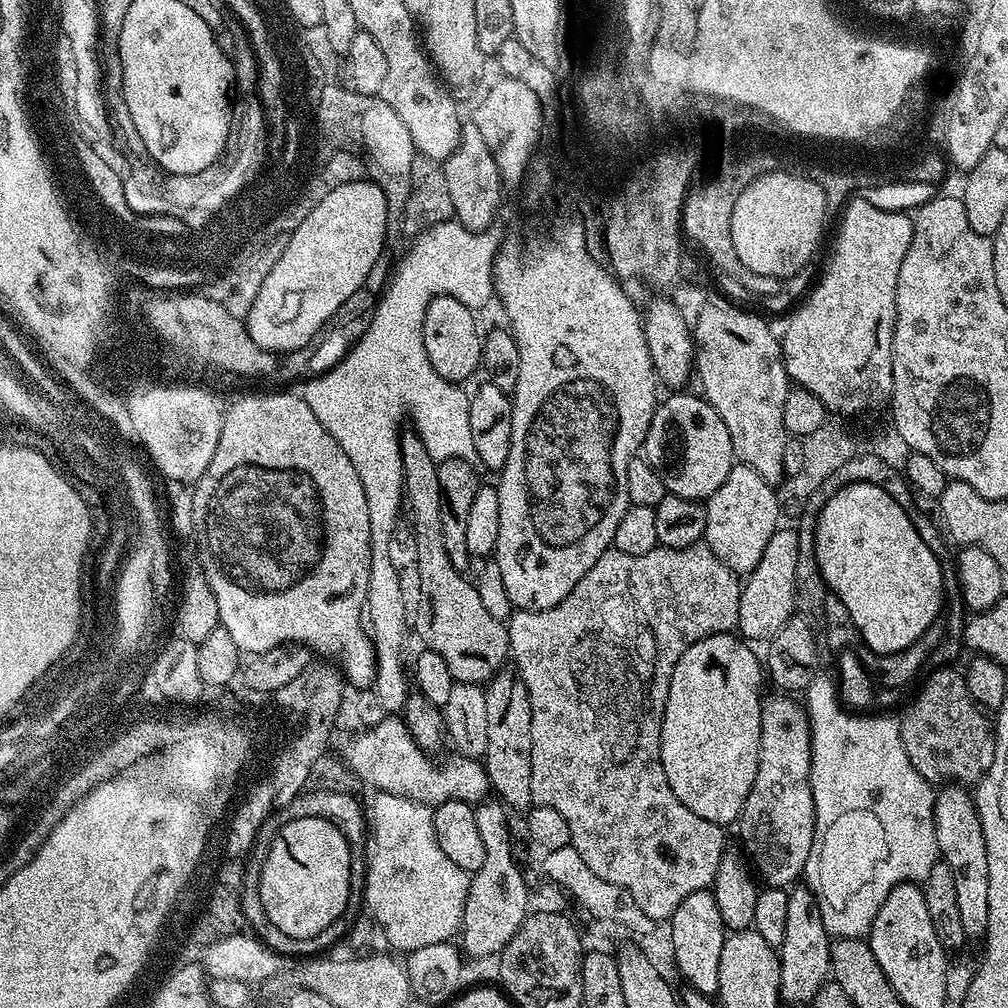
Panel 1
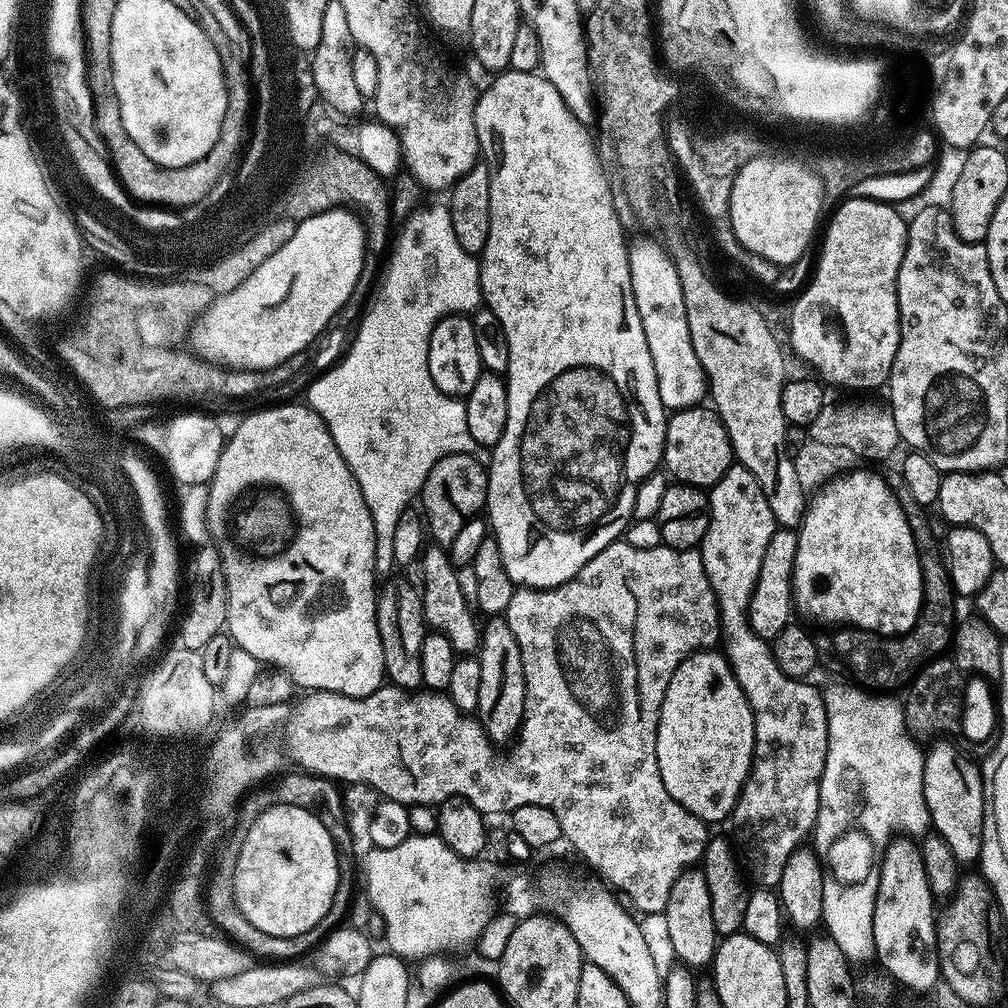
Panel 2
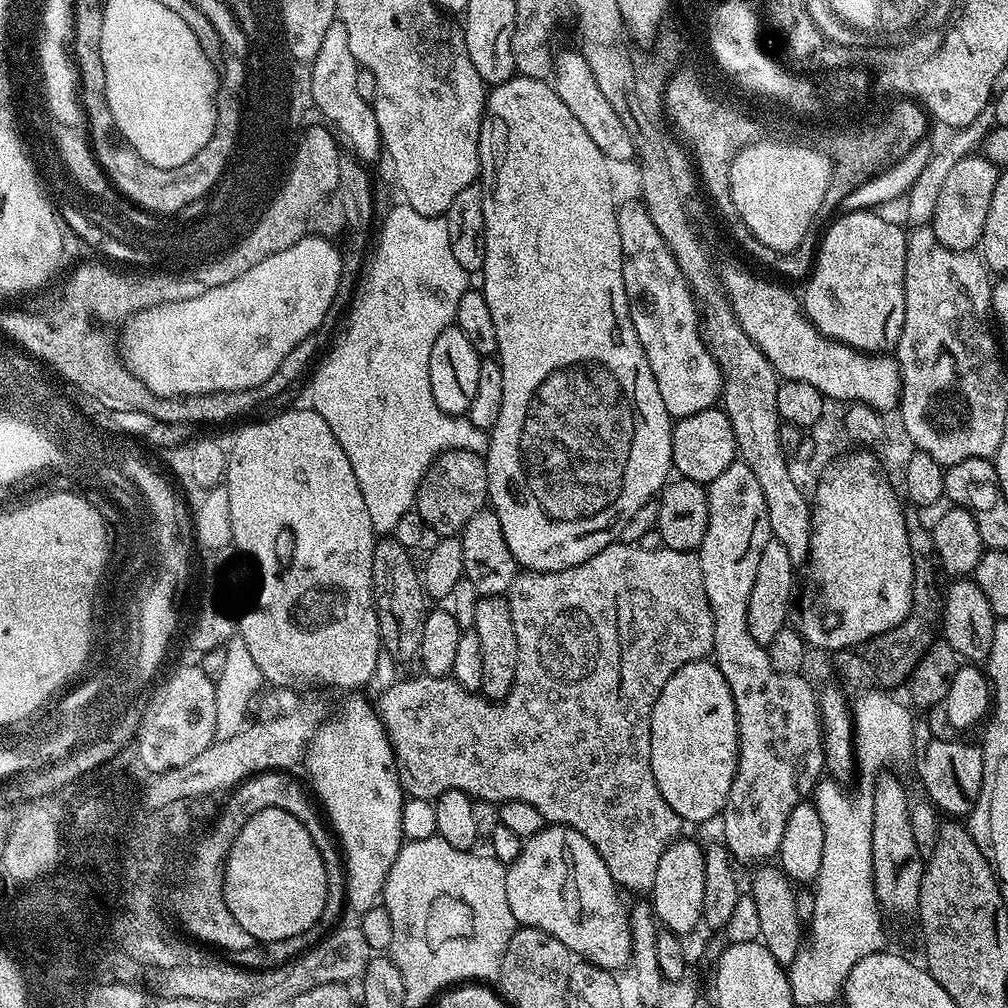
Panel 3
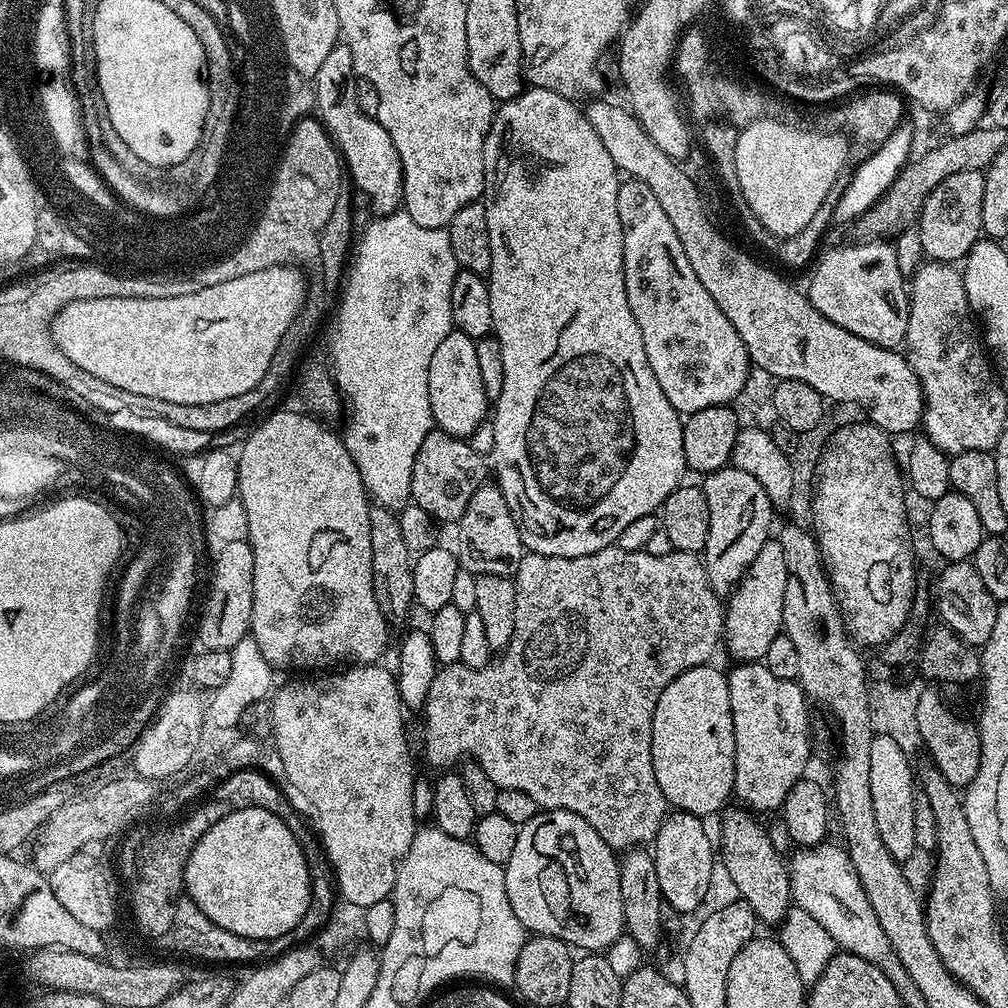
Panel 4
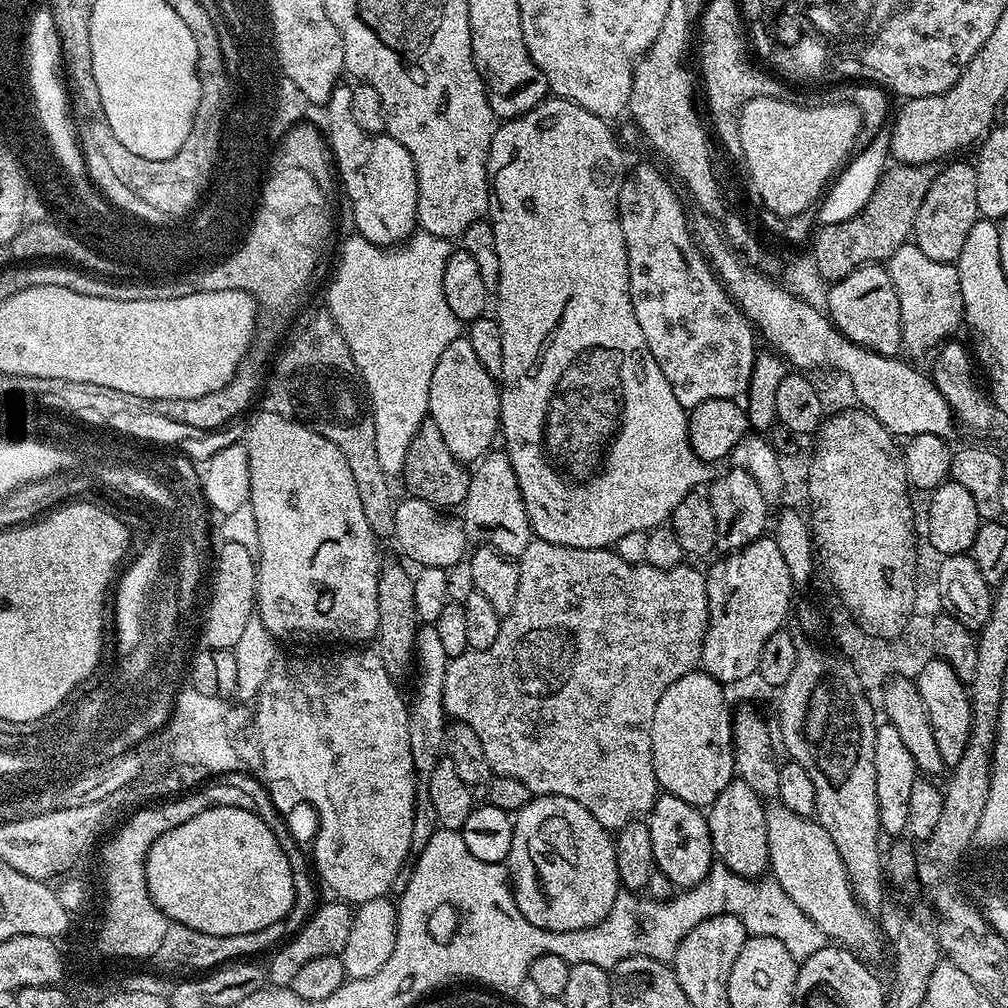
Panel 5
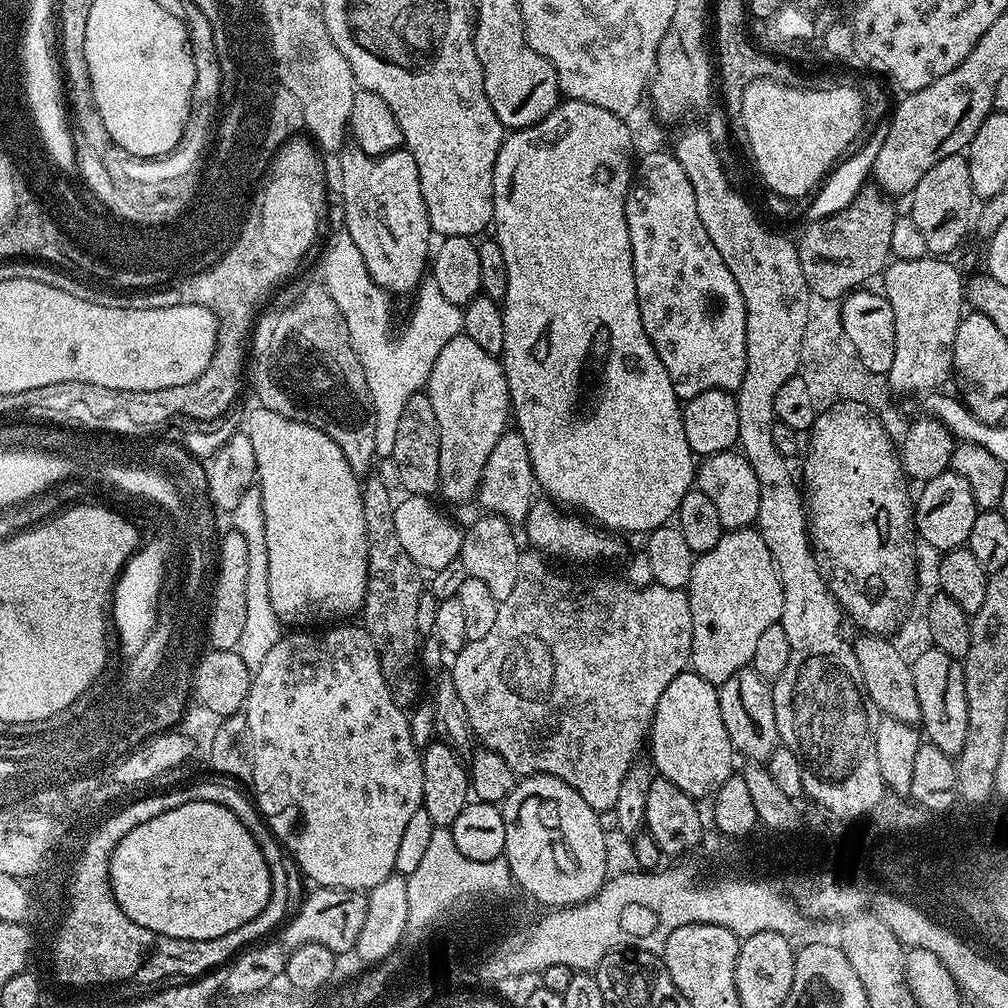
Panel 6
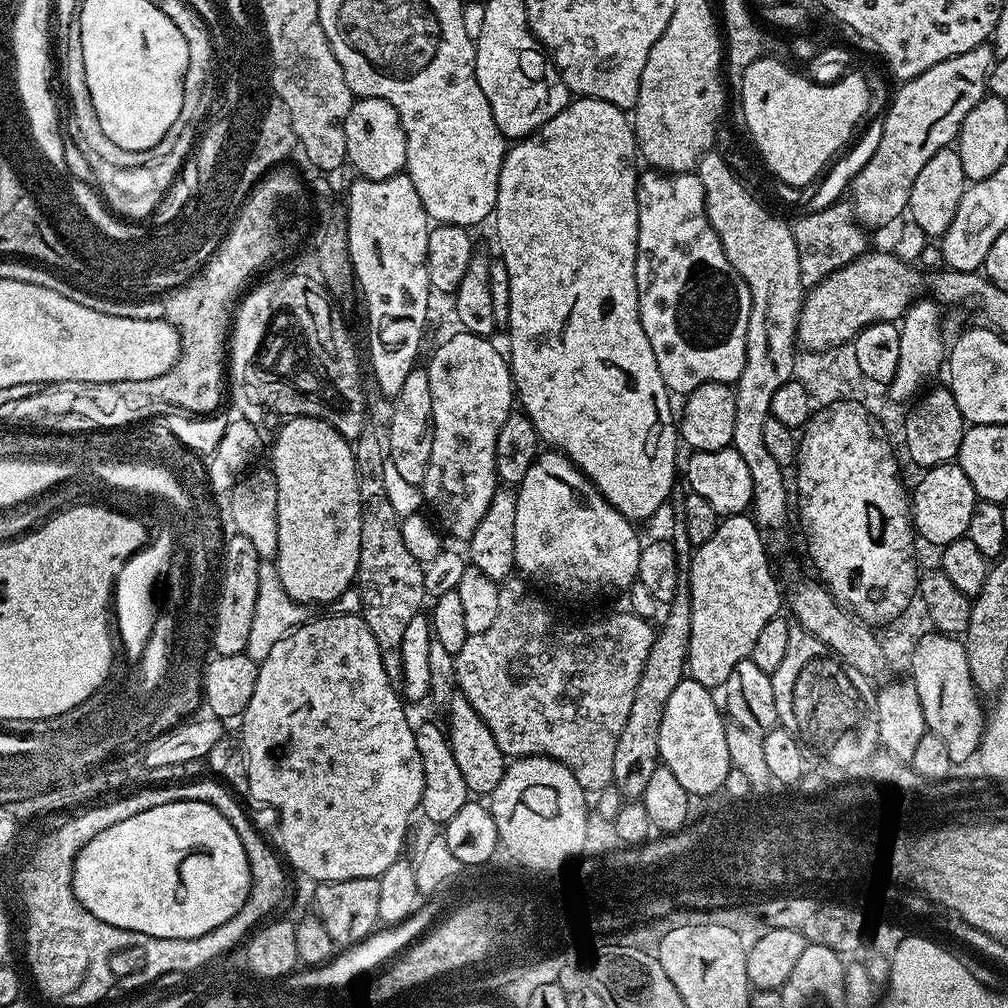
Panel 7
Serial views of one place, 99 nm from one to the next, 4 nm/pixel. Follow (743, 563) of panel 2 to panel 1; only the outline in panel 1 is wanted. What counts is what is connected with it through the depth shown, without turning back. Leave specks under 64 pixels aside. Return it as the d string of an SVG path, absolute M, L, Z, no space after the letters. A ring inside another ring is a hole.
M739 462L733 463L730 474L726 474L726 482L714 490L714 494L706 501L706 530L703 543L724 563L731 572L747 574L758 566L758 558L762 558L762 550L766 550L766 542L770 542L770 534L781 527L780 500L776 497L777 489L758 474L758 470L750 470L750 466ZM788 694L769 695L762 706L762 734L758 750L758 774L754 774L754 786L750 786L750 794L746 798L746 806L742 806L742 814L738 821L740 840L743 851L754 869L755 875L769 888L787 889L797 883L796 879L804 876L806 858L810 858L810 846L814 842L816 829L816 811L814 810L814 794L810 782L812 769L812 727L808 721L803 703Z

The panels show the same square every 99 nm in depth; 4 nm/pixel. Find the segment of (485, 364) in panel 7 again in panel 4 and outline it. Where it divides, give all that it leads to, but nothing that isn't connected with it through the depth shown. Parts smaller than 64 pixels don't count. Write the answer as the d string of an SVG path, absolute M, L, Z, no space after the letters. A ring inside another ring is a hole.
M455 330L446 334L438 350L434 350L434 358L430 358L428 389L433 425L451 436L471 437L477 426L485 423L490 412L490 401L482 386L482 374L478 374L476 341Z

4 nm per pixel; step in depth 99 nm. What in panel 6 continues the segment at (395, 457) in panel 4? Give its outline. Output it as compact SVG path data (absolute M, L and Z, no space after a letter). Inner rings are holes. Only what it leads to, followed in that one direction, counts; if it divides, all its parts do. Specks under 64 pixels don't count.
M337 230L324 248L322 283L330 298L338 302L338 310L342 310L342 318L346 318L352 345L358 354L358 362L362 362L362 370L366 370L366 386L370 386L370 398L376 415L374 446L377 457L391 457L394 438L398 431L398 418L402 418L403 407L406 406L408 399L427 385L430 370L442 346L446 346L446 342L450 342L464 331L464 314L461 305L446 302L442 290L438 290L438 282L434 282L431 278L425 279L414 293L416 301L412 304L412 313L409 314L404 329L395 336L392 333L392 304L388 301L391 300L389 293L379 288L374 278L370 278L370 270L366 270L366 262L362 262L362 253L358 250L358 246L354 246L350 234L343 230Z

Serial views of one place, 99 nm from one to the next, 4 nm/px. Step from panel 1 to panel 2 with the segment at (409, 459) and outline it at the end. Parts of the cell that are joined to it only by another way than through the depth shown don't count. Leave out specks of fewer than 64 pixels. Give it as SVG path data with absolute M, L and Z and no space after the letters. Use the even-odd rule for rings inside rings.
M439 546L431 547L425 547L418 556L419 583L422 585L424 598L424 623L431 631L446 634L457 654L475 653L480 647L481 621L476 621L477 613L473 605L466 600L458 586L457 565L452 563L451 555Z

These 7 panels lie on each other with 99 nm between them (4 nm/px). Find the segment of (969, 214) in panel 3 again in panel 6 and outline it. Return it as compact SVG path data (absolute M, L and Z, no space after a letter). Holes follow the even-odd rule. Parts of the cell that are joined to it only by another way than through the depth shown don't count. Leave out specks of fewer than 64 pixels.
M967 155L942 158L914 186L910 193L912 200L912 224L920 235L920 240L929 248L933 257L944 258L968 236L968 224L974 220L974 197L970 186L970 166Z

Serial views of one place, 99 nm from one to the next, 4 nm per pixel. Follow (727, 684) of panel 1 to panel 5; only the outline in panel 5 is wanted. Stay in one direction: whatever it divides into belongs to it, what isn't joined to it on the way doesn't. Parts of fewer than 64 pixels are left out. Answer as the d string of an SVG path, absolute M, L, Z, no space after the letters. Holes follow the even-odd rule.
M703 670L686 673L678 682L671 684L658 701L652 723L652 761L657 785L667 795L682 798L695 808L704 810L718 798L722 790L734 779L732 758L732 712L730 704L724 701L725 685L719 684L713 676Z

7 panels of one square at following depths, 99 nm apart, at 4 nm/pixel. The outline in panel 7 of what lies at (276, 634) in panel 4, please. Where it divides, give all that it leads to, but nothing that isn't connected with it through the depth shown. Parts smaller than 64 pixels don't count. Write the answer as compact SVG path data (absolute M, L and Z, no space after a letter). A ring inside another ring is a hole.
M294 416L283 421L280 433L272 444L272 464L270 470L276 476L278 486L278 546L274 563L276 574L280 578L280 584L299 604L315 606L315 604L328 604L340 599L340 595L348 588L353 587L358 570L358 558L360 557L360 543L362 542L362 514L360 513L360 499L358 498L358 474L354 466L354 454L352 444L334 426L330 426L324 420L310 418L309 416Z

